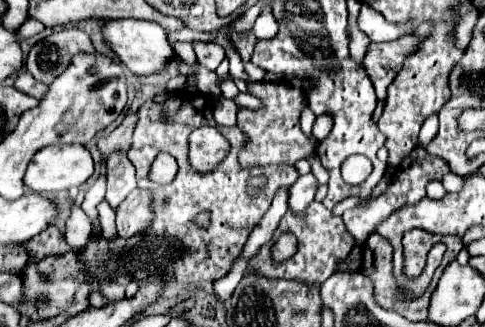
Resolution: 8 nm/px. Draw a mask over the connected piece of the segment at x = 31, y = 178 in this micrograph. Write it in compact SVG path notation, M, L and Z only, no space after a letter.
M56 144L56 146L46 146L34 154L32 162L28 164L24 184L38 194L56 192L56 190L68 190L72 186L82 186L92 174L94 174L94 160L86 146Z

